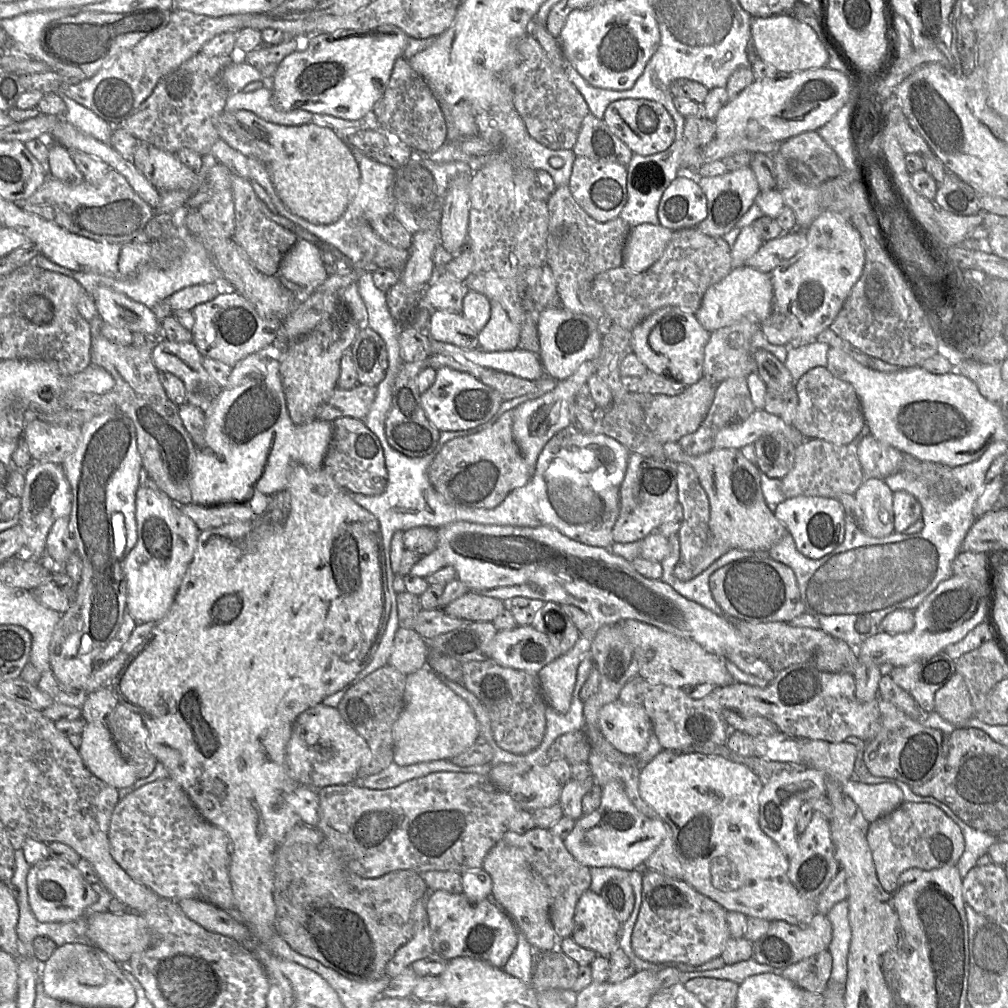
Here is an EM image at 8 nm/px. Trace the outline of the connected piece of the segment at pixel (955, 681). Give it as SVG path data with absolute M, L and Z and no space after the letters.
M955 672L935 694L934 710L955 728L974 717L974 708L963 677Z

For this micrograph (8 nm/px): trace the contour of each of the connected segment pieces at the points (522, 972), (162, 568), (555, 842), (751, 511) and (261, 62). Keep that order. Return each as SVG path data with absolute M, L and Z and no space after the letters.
M489 895L487 897L487 900L489 902L491 902L493 905L495 905L496 907L498 907L501 911L503 911L505 914L507 914L507 916L509 917L509 919L511 920L517 935L518 935L518 943L517 943L517 947L514 950L514 952L512 953L512 955L510 956L509 960L507 961L507 963L505 964L503 970L513 976L518 978L519 980L521 980L523 983L525 983L526 985L530 986L531 984L531 978L532 978L532 963L533 963L533 952L534 949L531 946L531 944L528 942L528 940L525 937L525 934L523 933L523 931L520 929L520 927L518 926L518 924L512 919L512 917L506 912L506 910L504 909L504 907L501 905L501 903L492 895Z
M145 483L136 492L135 517L137 542L121 560L127 583L126 610L136 622L159 622L174 601L201 531L164 492Z
M533 828L523 834L507 831L502 841L519 848L531 867L543 878L551 893L550 920L559 939L571 937L575 908L581 895L590 889L589 867L579 863L565 847L564 841L549 829Z
M666 442L663 450L666 460L687 463L695 470L710 504L710 533L728 542L733 549L767 552L788 533L764 499L760 470L755 463L744 457L740 449L712 448L701 455L692 456L687 454L678 442Z
M293 39L276 45L261 45L240 58L247 61L261 72L265 78L272 78L281 61L289 54L297 51L297 42Z

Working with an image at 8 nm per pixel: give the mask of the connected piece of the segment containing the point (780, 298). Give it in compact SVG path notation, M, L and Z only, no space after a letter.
M824 210L804 233L806 246L771 272L774 304L791 325L792 342L786 345L788 347L816 340L818 334L833 323L852 287L861 277L865 265L861 235L846 216L835 211Z

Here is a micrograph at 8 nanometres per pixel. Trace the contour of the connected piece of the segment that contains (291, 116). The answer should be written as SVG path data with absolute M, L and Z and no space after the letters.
M265 86L254 92L236 92L227 96L223 111L250 111L263 120L287 126L310 124L314 114L305 110L280 111L272 103L272 87Z

